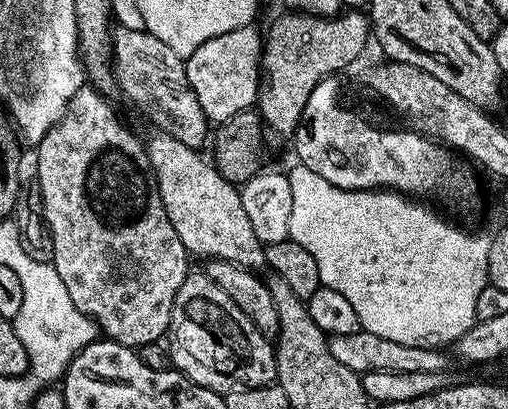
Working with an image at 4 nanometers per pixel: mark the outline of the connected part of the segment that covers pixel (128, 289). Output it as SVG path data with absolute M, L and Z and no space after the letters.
M85 84L81 86L78 92L74 92L74 96L70 100L66 112L58 120L58 124L54 124L54 128L50 128L50 132L40 141L40 145L35 147L36 172L34 172L34 178L41 184L43 220L52 235L53 258L51 263L56 267L58 276L62 276L62 284L66 284L70 298L74 300L74 304L87 318L96 323L99 333L105 339L123 346L139 348L151 342L159 342L169 333L172 325L172 305L176 299L176 293L178 288L182 288L182 284L187 280L190 273L190 267L188 267L190 255L182 244L182 240L178 240L178 232L174 232L174 224L170 224L170 216L166 216L166 208L162 204L162 196L158 192L158 184L148 159L145 143L139 142L120 123L115 108L104 98L107 97L91 84Z

